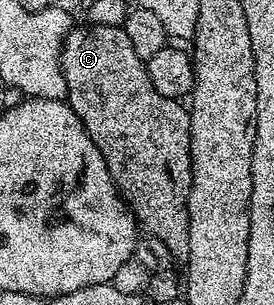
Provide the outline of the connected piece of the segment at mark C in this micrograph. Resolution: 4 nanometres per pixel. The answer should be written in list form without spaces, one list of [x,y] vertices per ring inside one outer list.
[[[83,25],[68,31],[60,50],[60,67],[68,89],[67,104],[78,120],[82,120],[90,140],[94,140],[94,148],[102,152],[112,183],[132,211],[137,227],[143,233],[158,236],[158,240],[170,248],[173,259],[187,259],[190,248],[188,197],[192,183],[189,107],[183,101],[162,96],[162,92],[154,89],[145,59],[134,52],[123,26]]]

